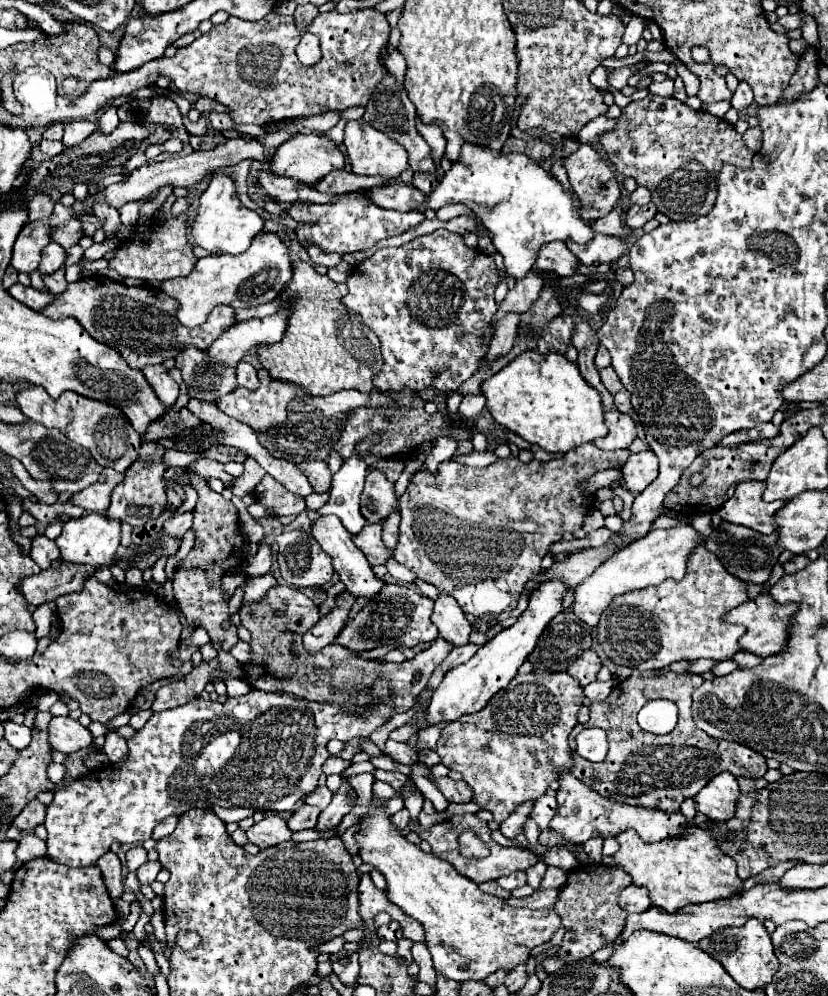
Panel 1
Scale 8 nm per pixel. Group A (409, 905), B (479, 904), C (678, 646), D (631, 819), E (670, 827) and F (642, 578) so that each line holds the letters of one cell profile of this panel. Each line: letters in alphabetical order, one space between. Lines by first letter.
A B
C
D E
F

